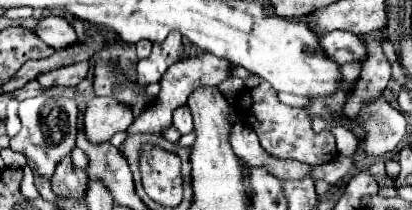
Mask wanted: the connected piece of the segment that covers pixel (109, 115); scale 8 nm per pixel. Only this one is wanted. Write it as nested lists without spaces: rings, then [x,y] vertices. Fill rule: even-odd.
[[[111,97],[91,99],[83,117],[85,135],[95,145],[107,143],[115,133],[125,131],[133,123],[131,109],[125,103]]]

